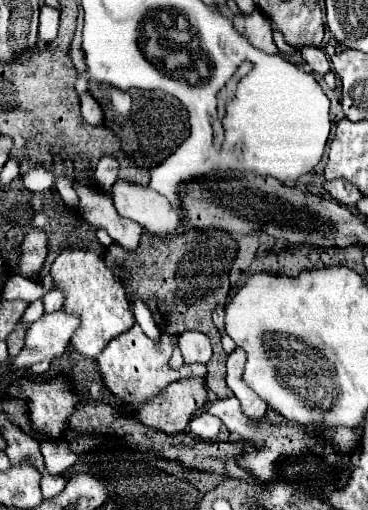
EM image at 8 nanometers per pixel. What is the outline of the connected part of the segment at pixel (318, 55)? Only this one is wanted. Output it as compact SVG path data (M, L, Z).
M303 46L303 48L301 48L301 56L303 56L303 60L313 68L313 72L325 74L325 72L329 70L327 54L325 54L321 48L315 48L315 46Z

